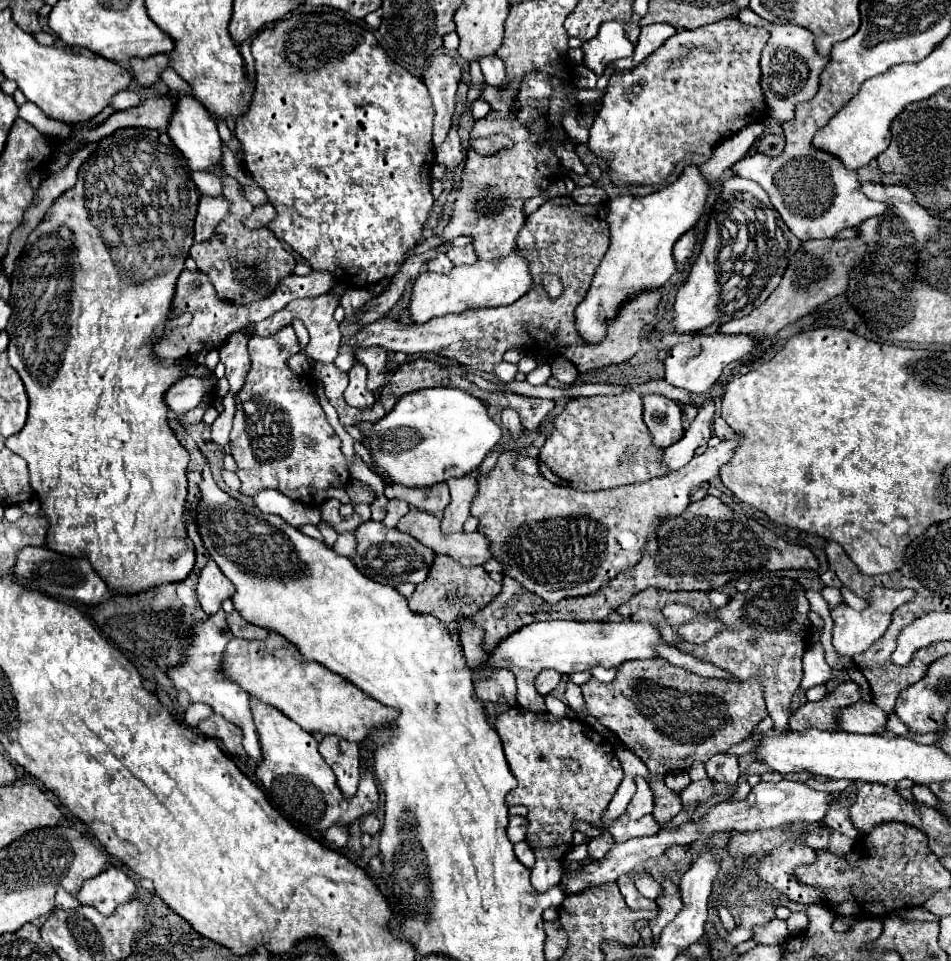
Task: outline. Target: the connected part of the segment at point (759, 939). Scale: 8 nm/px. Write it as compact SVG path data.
M772 919L768 921L768 925L760 925L754 935L752 935L752 941L756 945L782 945L788 937L788 931L786 931L786 921L778 921L778 919Z

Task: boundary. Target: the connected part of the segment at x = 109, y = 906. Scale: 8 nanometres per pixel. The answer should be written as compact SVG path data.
M110 867L104 873L96 875L94 879L84 881L76 899L82 905L96 907L102 915L112 915L118 905L124 905L134 899L136 885L122 869Z

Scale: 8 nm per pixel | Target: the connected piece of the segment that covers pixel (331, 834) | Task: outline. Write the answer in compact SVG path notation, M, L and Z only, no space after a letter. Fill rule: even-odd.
M332 825L326 833L324 833L324 845L328 845L330 849L340 849L348 843L350 839L350 825Z

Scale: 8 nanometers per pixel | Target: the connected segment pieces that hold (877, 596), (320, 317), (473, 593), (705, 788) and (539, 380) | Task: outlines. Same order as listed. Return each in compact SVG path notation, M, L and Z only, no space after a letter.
M878 587L878 589L872 589L872 593L874 593L874 597L872 597L872 601L868 603L868 607L864 611L854 611L848 605L842 605L842 607L838 607L838 609L832 611L832 619L834 619L832 645L834 645L834 649L836 649L836 653L840 657L854 657L854 655L862 653L864 649L868 649L888 629L892 611L914 597L914 591L910 591L910 589L892 591L892 589Z
M325 294L316 298L304 298L294 300L284 309L284 311L278 311L274 313L272 317L268 317L266 321L260 321L256 323L256 335L260 337L266 337L266 335L272 335L276 333L280 327L284 325L290 325L294 321L294 317L302 319L302 323L306 325L308 333L310 333L310 343L306 347L306 355L314 361L320 361L320 363L334 363L336 355L338 355L338 345L340 345L340 339L342 339L342 333L338 329L338 323L334 321L334 309L338 307L338 301L334 299L334 295Z
M436 555L432 569L424 583L416 585L416 591L410 595L408 605L416 613L434 615L440 623L450 623L460 617L472 617L484 609L500 593L500 583L494 583L482 567L462 567L452 561L448 555Z
M704 779L698 783L692 783L688 789L684 789L684 793L680 795L684 805L690 805L694 801L706 801L712 795L712 781Z
M540 363L534 371L530 371L526 375L526 381L530 385L544 385L548 381L548 377L550 377L550 365L548 363Z

